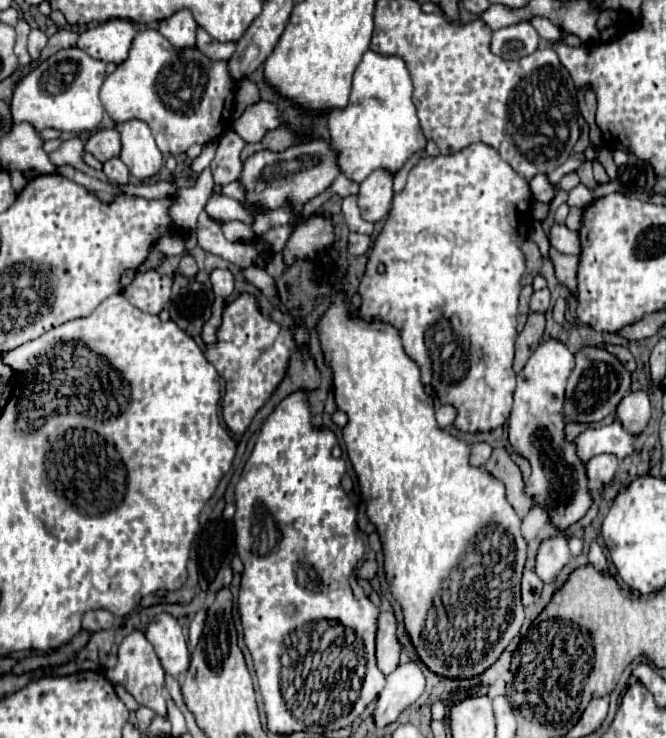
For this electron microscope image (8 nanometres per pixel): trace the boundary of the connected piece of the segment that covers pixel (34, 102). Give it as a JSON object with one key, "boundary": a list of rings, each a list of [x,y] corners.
{"boundary":[[[77,47],[61,49],[27,73],[13,89],[11,113],[15,123],[31,123],[35,129],[53,127],[65,133],[83,133],[95,129],[103,117],[99,89],[105,79],[105,63],[89,57]]]}

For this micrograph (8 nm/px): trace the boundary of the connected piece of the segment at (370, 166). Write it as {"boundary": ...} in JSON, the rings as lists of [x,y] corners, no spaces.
{"boundary":[[[371,49],[363,55],[353,75],[347,107],[327,111],[331,143],[343,153],[343,157],[339,157],[341,173],[351,181],[361,183],[369,173],[381,167],[397,173],[413,153],[425,151],[427,139],[419,127],[411,91],[411,77],[401,57],[381,55]]]}

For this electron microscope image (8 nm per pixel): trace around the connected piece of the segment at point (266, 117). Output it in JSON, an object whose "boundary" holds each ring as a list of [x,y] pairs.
{"boundary":[[[257,101],[255,105],[249,105],[243,111],[243,115],[231,123],[231,129],[245,143],[257,143],[279,125],[281,125],[281,111],[277,109],[277,105],[269,101]]]}

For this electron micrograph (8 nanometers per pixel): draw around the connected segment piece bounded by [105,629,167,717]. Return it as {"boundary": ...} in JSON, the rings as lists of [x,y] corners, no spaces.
{"boundary":[[[133,631],[129,633],[117,651],[117,667],[105,671],[107,679],[113,683],[119,683],[125,687],[127,693],[131,693],[139,705],[151,707],[157,715],[167,717],[167,707],[165,707],[165,671],[161,667],[159,657],[153,651],[153,645],[147,641],[143,631]]]}

